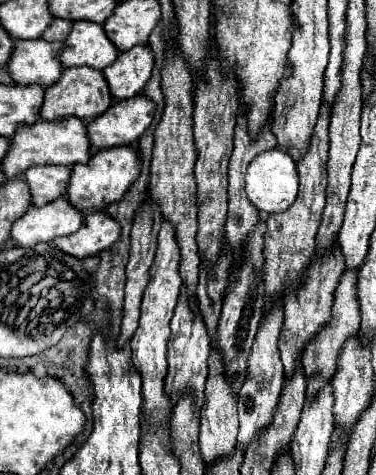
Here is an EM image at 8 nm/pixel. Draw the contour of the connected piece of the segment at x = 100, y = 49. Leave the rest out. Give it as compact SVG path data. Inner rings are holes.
M73 22L73 28L61 50L63 66L89 66L95 70L103 70L115 58L117 48L113 48L113 42L105 36L103 28L97 22Z

